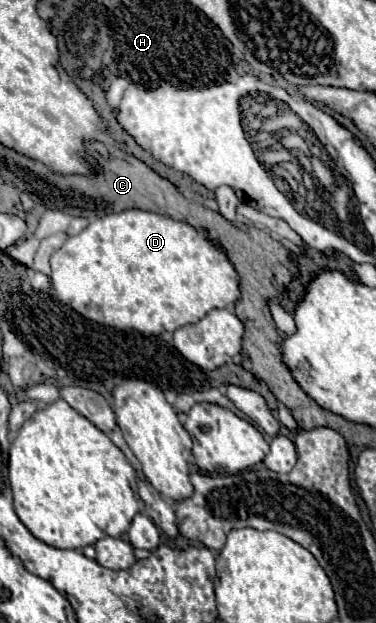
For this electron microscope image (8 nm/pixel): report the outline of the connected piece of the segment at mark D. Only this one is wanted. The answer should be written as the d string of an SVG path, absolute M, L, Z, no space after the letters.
M145 210L107 214L91 222L81 234L67 238L51 256L51 284L59 300L81 316L117 330L137 330L147 336L195 324L209 310L231 308L239 300L239 276L233 264L219 246L207 240L203 230Z

